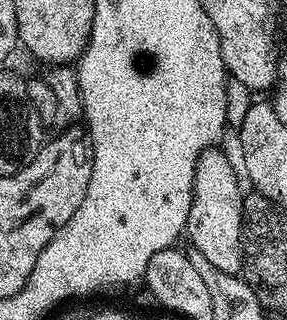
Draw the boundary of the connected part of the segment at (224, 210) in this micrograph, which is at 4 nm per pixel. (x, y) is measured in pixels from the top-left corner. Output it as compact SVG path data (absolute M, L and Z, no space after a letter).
M219 148L207 149L199 156L194 176L193 202L185 229L194 251L205 254L217 270L240 275L243 271L243 198L237 174L230 160Z

